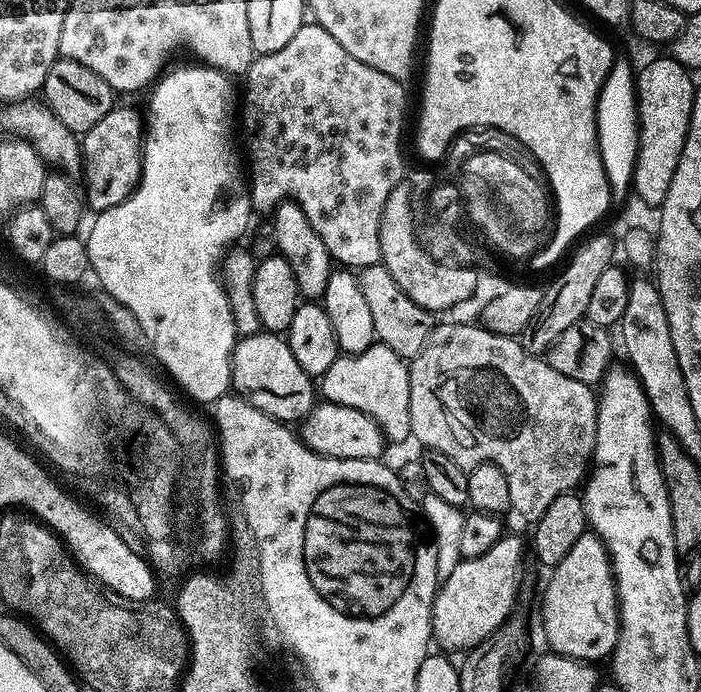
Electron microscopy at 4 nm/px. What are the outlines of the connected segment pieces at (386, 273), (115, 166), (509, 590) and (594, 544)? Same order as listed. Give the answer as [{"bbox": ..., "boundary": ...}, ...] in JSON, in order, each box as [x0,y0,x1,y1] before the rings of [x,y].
[{"bbox":[358,264,433,358],"boundary":[[[371,264],[361,268],[358,275],[362,295],[366,297],[366,303],[374,322],[377,341],[390,346],[390,350],[394,350],[394,354],[399,356],[405,358],[417,356],[428,345],[428,340],[432,337],[433,313],[418,306],[418,302],[409,298],[402,290],[402,286],[398,286],[398,282],[390,276],[390,270],[386,270],[384,264]]]},{"bbox":[82,106,145,213],"boundary":[[[113,106],[98,122],[82,136],[82,177],[88,183],[86,190],[86,204],[93,213],[104,212],[110,206],[118,206],[127,196],[134,191],[140,180],[140,158],[142,155],[142,141],[144,138],[145,121],[132,108]]]},{"bbox":[432,534,526,653],"boundary":[[[505,534],[484,554],[478,554],[476,558],[462,558],[458,566],[454,566],[454,570],[450,570],[450,574],[439,581],[432,603],[432,635],[437,645],[440,643],[444,648],[453,648],[454,651],[463,653],[487,640],[504,624],[514,610],[512,606],[516,602],[520,567],[524,564],[524,544],[526,548],[525,537],[523,540],[520,536]]]},{"bbox":[540,530,620,662],"boundary":[[[585,530],[551,572],[540,604],[547,647],[575,660],[600,662],[603,656],[611,657],[620,633],[620,600],[616,597],[616,576],[608,557],[608,545],[595,532]]]}]

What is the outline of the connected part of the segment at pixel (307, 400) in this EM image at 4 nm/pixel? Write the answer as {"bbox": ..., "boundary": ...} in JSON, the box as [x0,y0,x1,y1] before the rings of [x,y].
{"bbox":[232,330,318,422],"boundary":[[[263,330],[237,339],[236,348],[232,351],[232,388],[267,416],[285,422],[303,420],[318,400],[313,377],[308,376],[302,366],[298,366],[294,354],[290,354],[287,339]]]}

